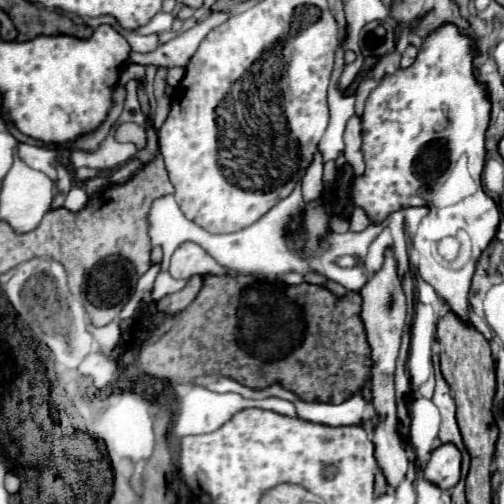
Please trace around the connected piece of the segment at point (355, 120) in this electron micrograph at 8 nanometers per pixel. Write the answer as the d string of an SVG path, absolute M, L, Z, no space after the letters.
M353 115L347 121L343 155L345 155L345 163L349 163L357 175L363 173L365 165L363 165L363 155L361 155L361 119L357 115Z

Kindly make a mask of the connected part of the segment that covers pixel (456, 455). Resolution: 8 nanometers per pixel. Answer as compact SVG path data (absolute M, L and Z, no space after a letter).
M441 445L431 453L425 467L425 479L441 489L451 489L461 477L461 453L455 445Z

